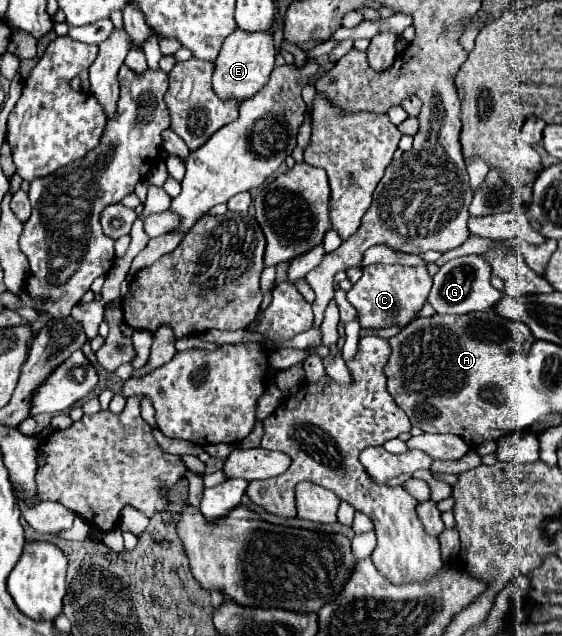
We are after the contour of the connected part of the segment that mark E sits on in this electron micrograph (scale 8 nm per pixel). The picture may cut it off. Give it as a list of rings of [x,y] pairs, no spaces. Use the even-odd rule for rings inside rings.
[[[236,30],[226,38],[226,42],[220,48],[218,60],[214,62],[214,74],[212,74],[212,88],[214,94],[222,100],[246,100],[254,96],[268,80],[270,72],[274,70],[274,40],[272,32],[244,32]]]

